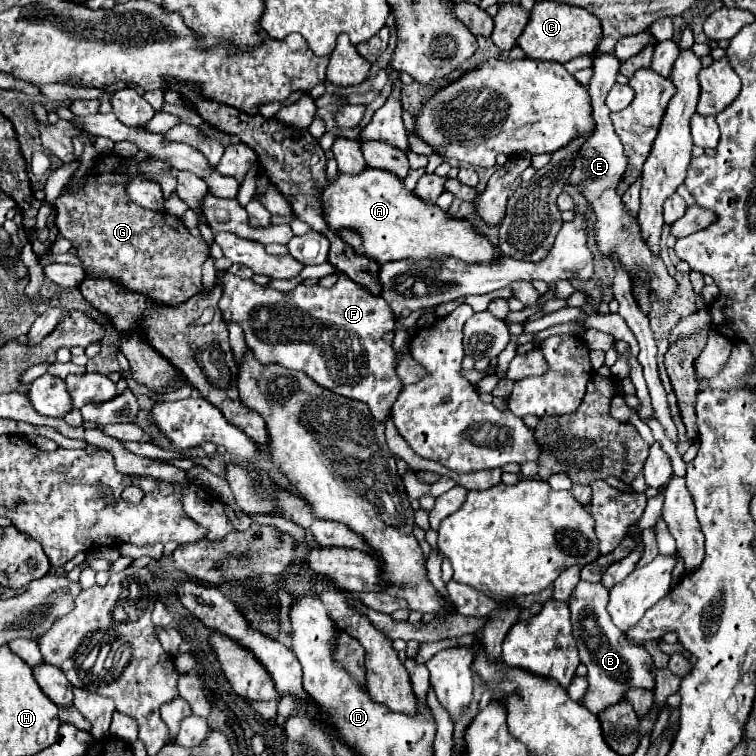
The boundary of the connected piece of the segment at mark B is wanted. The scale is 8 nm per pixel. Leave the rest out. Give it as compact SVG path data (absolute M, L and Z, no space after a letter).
M579 582L573 598L569 600L571 608L571 624L573 624L573 636L577 640L581 662L589 668L587 680L589 688L581 700L581 704L593 712L599 714L601 710L623 702L625 694L633 688L643 688L655 692L655 674L657 668L653 664L651 654L645 650L645 646L629 644L625 634L617 630L613 620L607 612L607 600L609 590L603 584L591 584L591 582Z

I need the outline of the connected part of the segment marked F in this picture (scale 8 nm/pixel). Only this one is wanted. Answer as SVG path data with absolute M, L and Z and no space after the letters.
M219 270L217 274L223 288L219 300L223 318L225 322L243 326L247 346L261 364L301 370L321 388L365 402L373 418L385 424L393 402L403 390L403 382L395 372L395 314L381 296L361 290L345 274L331 288L301 284L293 292L279 292L269 286L259 286L253 280L245 282L227 270Z

